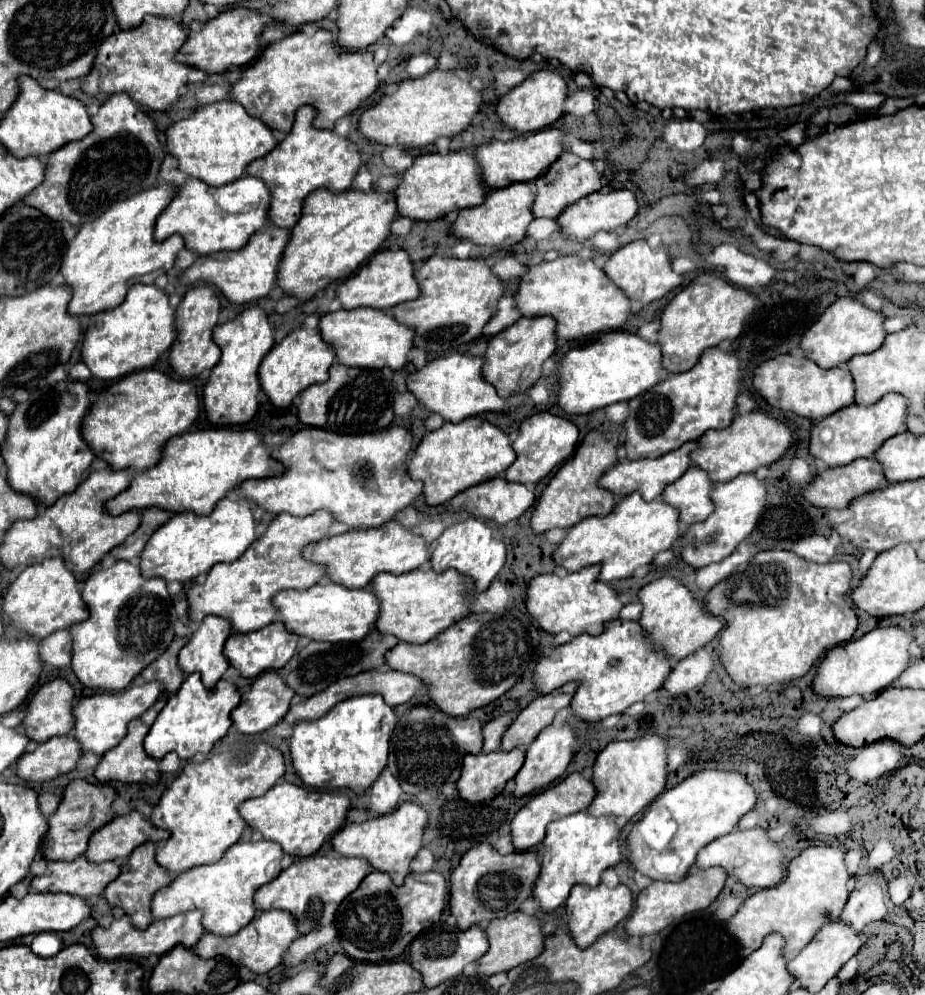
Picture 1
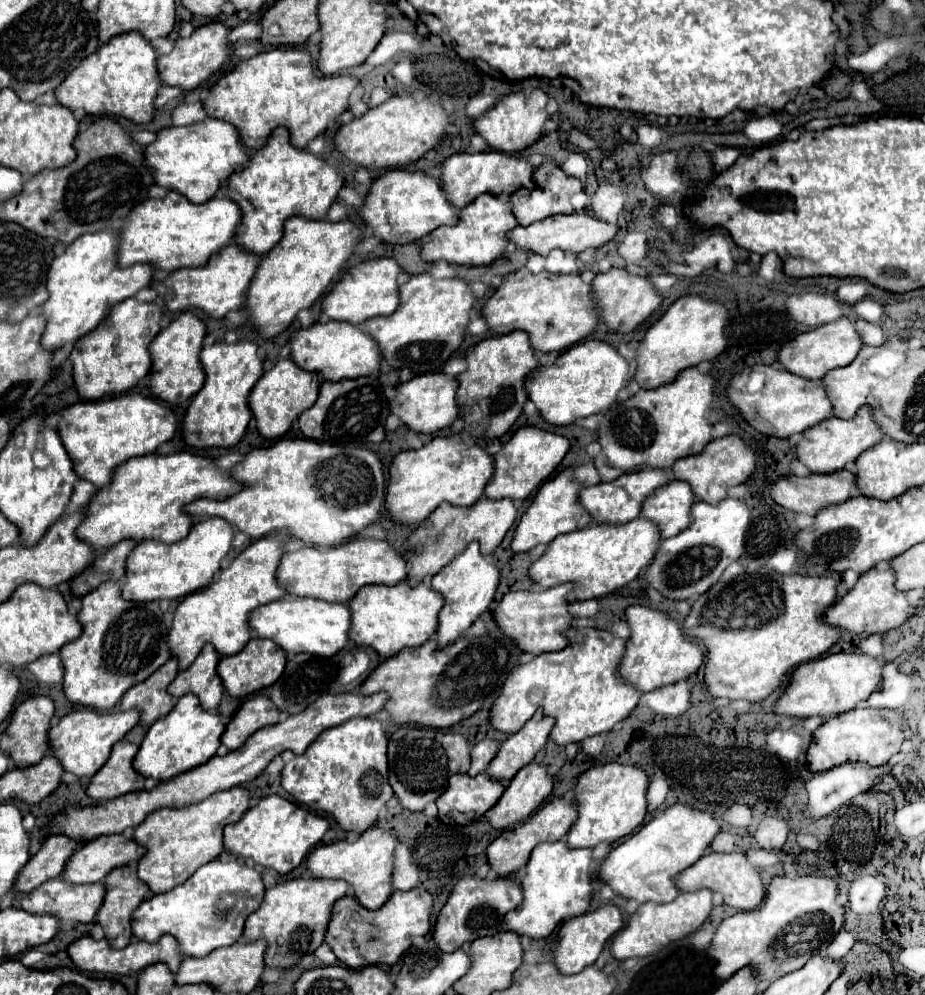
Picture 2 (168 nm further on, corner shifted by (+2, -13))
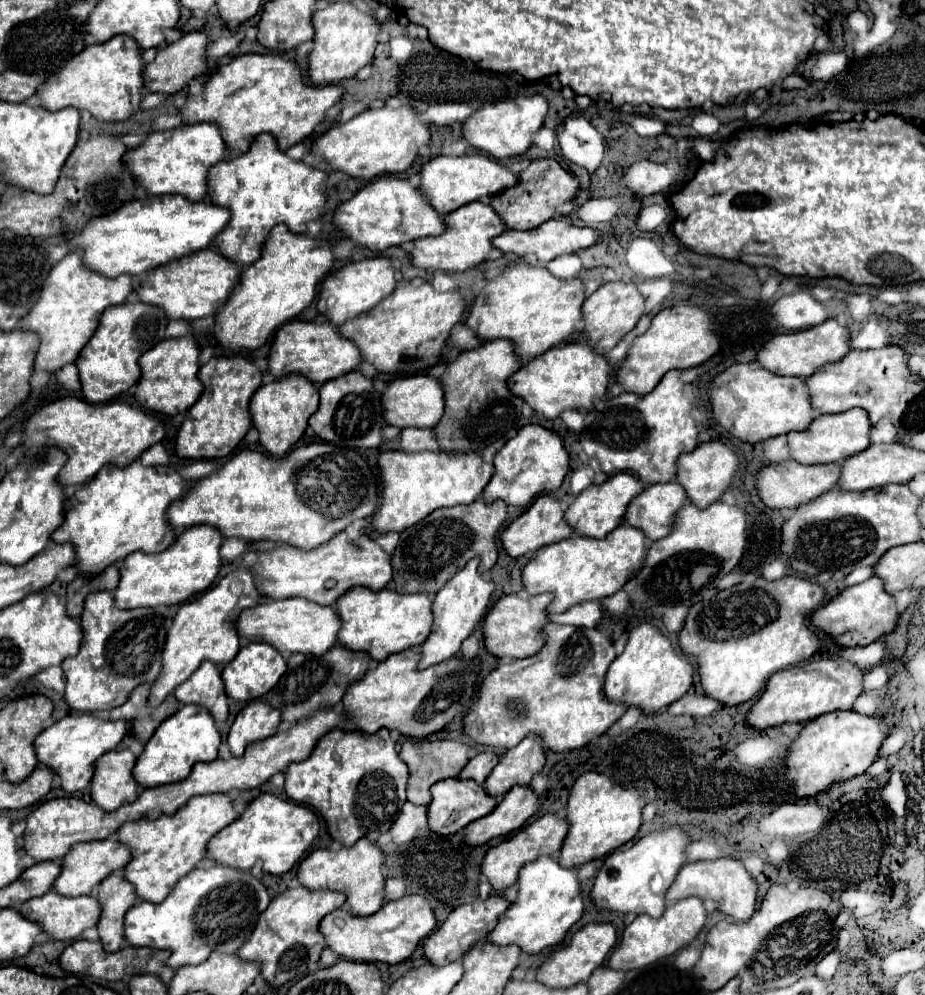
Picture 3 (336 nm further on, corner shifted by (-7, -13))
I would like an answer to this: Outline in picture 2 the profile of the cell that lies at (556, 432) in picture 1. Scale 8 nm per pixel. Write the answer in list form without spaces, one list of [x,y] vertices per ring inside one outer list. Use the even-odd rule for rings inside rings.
[[[536,426],[520,428],[504,444],[504,448],[496,454],[496,470],[494,470],[490,484],[486,486],[484,494],[494,500],[498,500],[498,498],[512,498],[512,500],[528,498],[552,476],[552,472],[558,468],[558,464],[562,462],[562,458],[566,456],[568,450],[570,450],[570,440],[560,434],[552,434],[552,432],[540,430]]]

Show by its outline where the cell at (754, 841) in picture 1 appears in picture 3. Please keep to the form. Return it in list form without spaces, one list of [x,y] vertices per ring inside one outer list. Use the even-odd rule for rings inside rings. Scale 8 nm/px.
[[[717,858],[717,860],[703,860],[703,862],[689,862],[679,870],[675,884],[667,890],[667,902],[677,902],[681,898],[697,896],[701,900],[713,900],[717,910],[727,914],[729,918],[743,922],[753,916],[755,900],[757,900],[757,884],[745,866],[733,858]]]

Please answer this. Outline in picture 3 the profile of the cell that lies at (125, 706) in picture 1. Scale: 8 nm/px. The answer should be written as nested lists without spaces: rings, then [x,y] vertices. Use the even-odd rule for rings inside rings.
[[[69,714],[59,722],[51,724],[43,734],[35,738],[35,752],[39,756],[39,764],[51,768],[61,778],[61,788],[69,794],[83,790],[91,782],[93,762],[105,752],[113,750],[123,736],[127,734],[127,722],[123,720],[97,720],[91,714]]]

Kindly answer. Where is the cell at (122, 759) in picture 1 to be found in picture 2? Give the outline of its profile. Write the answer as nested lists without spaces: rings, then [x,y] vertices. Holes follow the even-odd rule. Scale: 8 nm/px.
[[[128,740],[114,744],[108,762],[92,776],[88,796],[92,800],[112,800],[128,792],[144,790],[146,778],[140,776],[132,766],[136,752],[138,746]]]

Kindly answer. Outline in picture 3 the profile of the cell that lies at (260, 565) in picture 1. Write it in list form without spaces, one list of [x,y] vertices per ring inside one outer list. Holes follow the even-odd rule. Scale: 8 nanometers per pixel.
[[[239,568],[237,572],[225,576],[219,584],[205,590],[195,600],[183,604],[173,618],[171,628],[167,630],[167,640],[163,648],[163,674],[157,676],[157,680],[151,686],[149,692],[149,704],[159,706],[181,682],[185,682],[203,660],[209,660],[217,666],[225,666],[235,658],[235,652],[239,652],[241,642],[233,628],[237,616],[241,610],[255,606],[259,600],[257,588],[253,584],[251,572],[247,568]]]

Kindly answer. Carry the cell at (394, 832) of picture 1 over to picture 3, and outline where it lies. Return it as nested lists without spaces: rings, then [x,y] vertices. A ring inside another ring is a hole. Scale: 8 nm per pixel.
[[[361,838],[351,848],[341,848],[337,852],[313,850],[299,864],[297,880],[309,890],[339,890],[347,898],[347,912],[355,916],[371,916],[383,906],[383,854],[367,838]]]

